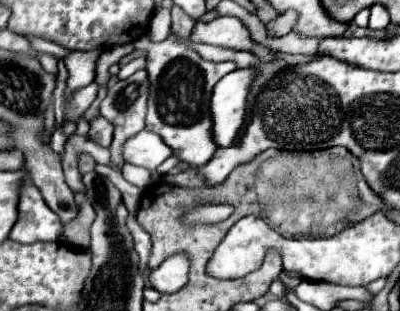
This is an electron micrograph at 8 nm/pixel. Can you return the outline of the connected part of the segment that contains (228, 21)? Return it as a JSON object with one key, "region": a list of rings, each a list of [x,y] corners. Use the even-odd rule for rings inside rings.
{"region":[[[219,16],[213,22],[197,22],[189,40],[233,48],[233,50],[247,50],[264,62],[270,62],[276,58],[276,54],[270,47],[255,44],[249,38],[249,30],[235,16]]]}

